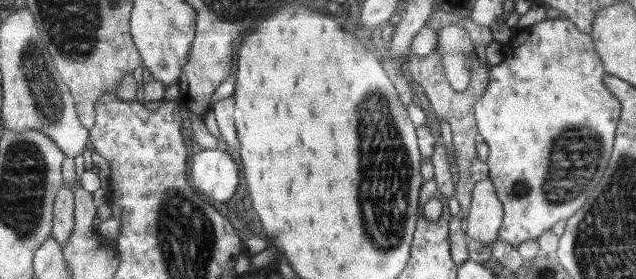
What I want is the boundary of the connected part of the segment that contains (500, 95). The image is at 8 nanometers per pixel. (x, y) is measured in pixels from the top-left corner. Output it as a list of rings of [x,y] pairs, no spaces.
[[[545,19],[523,27],[510,37],[501,53],[503,60],[488,66],[488,91],[476,104],[476,122],[489,145],[488,179],[503,202],[503,226],[498,238],[515,248],[524,240],[541,236],[557,220],[573,216],[589,198],[612,151],[620,104],[603,84],[604,68],[590,36],[579,32],[567,19]]]

